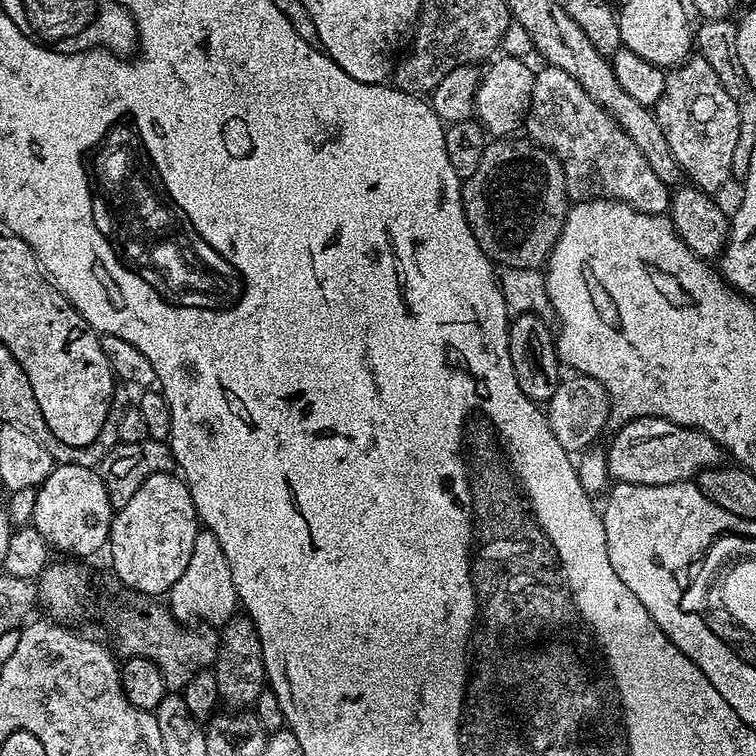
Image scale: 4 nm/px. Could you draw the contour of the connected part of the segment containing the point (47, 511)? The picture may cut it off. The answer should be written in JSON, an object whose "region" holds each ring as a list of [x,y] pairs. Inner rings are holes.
{"region":[[[60,462],[52,469],[52,473],[36,489],[36,501],[34,502],[34,518],[31,527],[46,538],[49,549],[60,552],[69,552],[69,557],[84,558],[80,556],[92,556],[96,551],[103,549],[108,542],[108,535],[112,529],[114,509],[110,498],[106,494],[104,480],[100,477],[95,467],[87,468],[84,464],[68,464],[72,462]]]}

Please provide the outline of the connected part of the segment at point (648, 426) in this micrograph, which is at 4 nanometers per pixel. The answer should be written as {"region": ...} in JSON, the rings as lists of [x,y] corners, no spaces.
{"region":[[[653,416],[640,417],[623,426],[622,430],[611,433],[612,445],[606,448],[609,474],[613,481],[622,484],[641,484],[642,486],[666,486],[667,484],[683,484],[691,481],[697,474],[708,468],[717,467],[721,463],[722,449],[704,432],[686,426],[678,426],[666,418]]]}

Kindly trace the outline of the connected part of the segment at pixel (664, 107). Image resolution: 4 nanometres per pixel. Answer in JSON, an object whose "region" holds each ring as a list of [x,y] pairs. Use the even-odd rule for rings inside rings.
{"region":[[[693,54],[667,73],[666,90],[662,90],[654,111],[662,134],[666,134],[666,142],[670,142],[670,154],[674,154],[681,173],[693,185],[703,192],[716,194],[728,179],[733,179],[738,106],[734,106],[734,98],[726,94],[726,86],[718,82],[718,74],[714,74],[704,56]]]}

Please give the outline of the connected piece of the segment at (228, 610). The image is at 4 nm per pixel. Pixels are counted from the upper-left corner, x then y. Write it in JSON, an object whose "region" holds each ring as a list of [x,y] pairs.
{"region":[[[201,529],[195,536],[193,553],[186,572],[168,593],[168,609],[176,620],[183,624],[200,623],[208,626],[222,626],[237,613],[239,600],[237,588],[230,573],[230,564],[226,562],[226,554],[208,529]]]}

